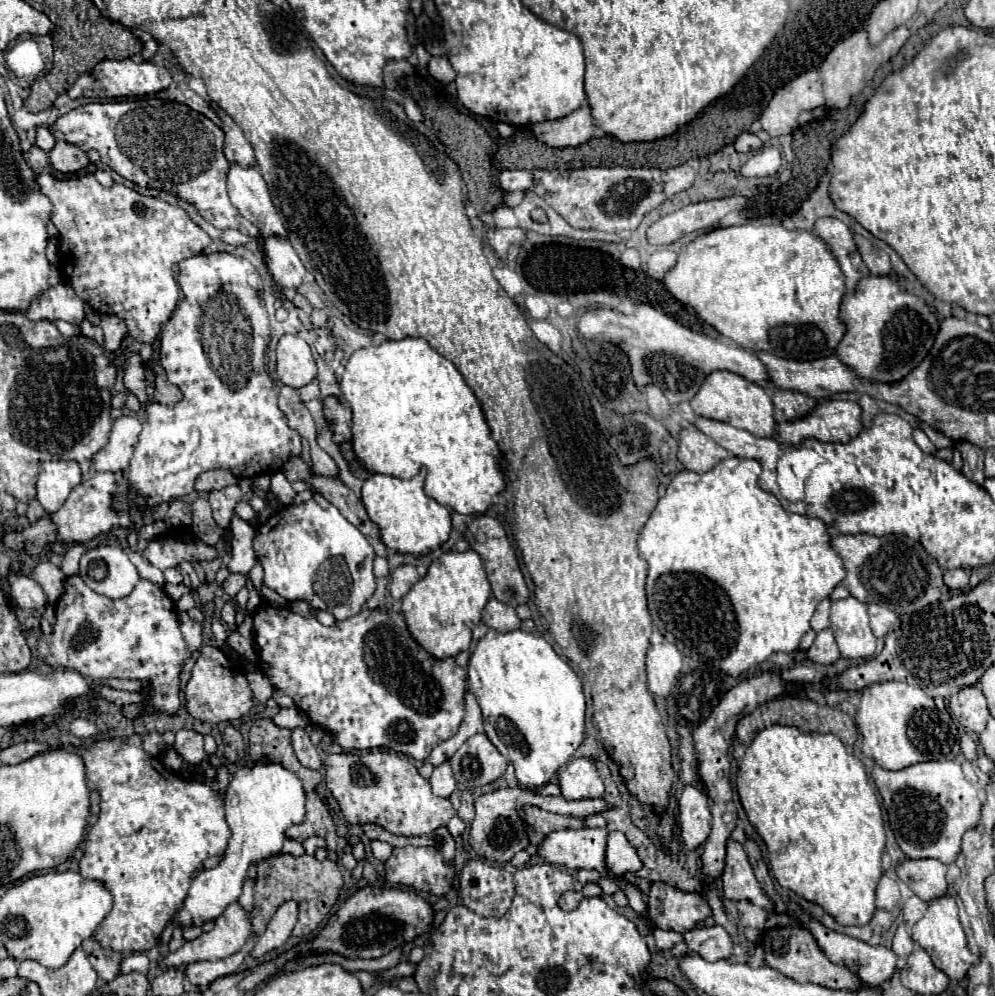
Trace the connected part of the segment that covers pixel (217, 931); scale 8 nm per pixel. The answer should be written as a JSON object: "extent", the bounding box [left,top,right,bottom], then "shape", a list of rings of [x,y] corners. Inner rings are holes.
{"extent":[161,902,253,966],"shape":[[[233,902],[225,912],[215,920],[215,928],[203,932],[199,938],[185,942],[177,952],[171,952],[167,958],[161,958],[165,966],[185,966],[199,960],[221,960],[239,952],[253,928],[247,918],[247,912],[239,902]]]}

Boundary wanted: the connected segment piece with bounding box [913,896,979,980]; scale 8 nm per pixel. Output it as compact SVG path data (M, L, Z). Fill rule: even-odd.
M941 896L929 902L927 912L923 914L923 918L913 926L913 940L927 950L927 954L931 956L933 964L943 970L951 980L963 980L967 970L979 962L979 958L975 954L969 952L967 948L967 940L965 940L965 932L963 926L959 922L957 916L957 902L953 900L953 896Z

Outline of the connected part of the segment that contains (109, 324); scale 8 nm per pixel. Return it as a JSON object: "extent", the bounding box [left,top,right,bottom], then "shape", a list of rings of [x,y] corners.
{"extent":[101,316,127,352],"shape":[[[103,316],[101,328],[105,332],[105,350],[113,352],[121,344],[121,338],[127,334],[127,324],[119,316]]]}

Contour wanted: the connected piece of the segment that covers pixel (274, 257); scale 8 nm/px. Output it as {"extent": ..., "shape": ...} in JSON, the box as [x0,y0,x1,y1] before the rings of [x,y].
{"extent":[265,236,305,288],"shape":[[[271,236],[265,240],[265,264],[275,282],[283,288],[299,288],[305,266],[287,240]]]}

